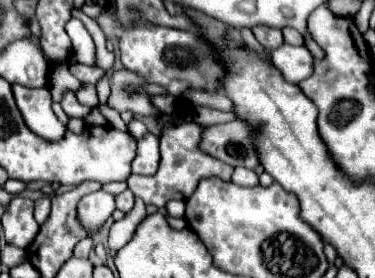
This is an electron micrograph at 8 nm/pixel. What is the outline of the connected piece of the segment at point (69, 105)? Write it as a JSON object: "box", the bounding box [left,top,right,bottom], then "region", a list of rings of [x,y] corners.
{"box":[61,92,89,118],"region":[[[63,92],[61,106],[63,106],[65,114],[67,114],[67,116],[73,116],[73,118],[85,118],[85,116],[89,114],[89,108],[87,108],[87,106],[81,106],[81,104],[77,102],[75,92]]]}

